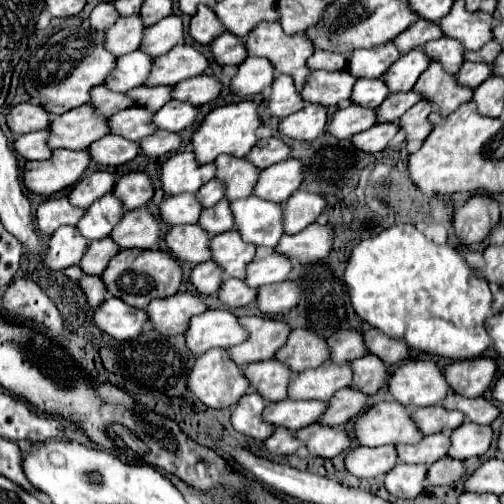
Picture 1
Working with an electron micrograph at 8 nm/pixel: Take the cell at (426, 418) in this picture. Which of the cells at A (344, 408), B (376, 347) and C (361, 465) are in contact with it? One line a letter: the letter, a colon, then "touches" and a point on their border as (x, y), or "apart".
A: apart
B: apart
C: apart

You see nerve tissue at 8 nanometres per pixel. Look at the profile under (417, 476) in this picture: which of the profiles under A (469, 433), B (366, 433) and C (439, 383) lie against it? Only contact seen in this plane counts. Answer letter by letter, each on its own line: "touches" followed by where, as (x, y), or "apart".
A: apart
B: apart
C: apart

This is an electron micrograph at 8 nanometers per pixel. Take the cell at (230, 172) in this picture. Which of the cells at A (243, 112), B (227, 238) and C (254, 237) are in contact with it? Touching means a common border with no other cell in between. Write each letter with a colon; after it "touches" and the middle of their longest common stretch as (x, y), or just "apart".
A: touches (229, 155)
B: apart
C: touches (240, 198)

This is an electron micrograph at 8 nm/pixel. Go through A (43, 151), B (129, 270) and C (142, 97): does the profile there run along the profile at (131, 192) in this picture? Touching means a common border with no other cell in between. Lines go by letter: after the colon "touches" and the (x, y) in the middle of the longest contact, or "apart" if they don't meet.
A: apart
B: apart
C: apart

